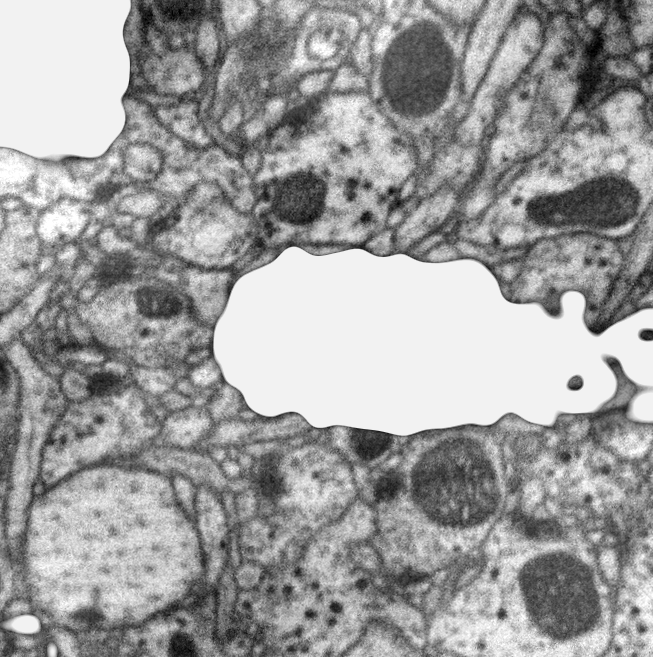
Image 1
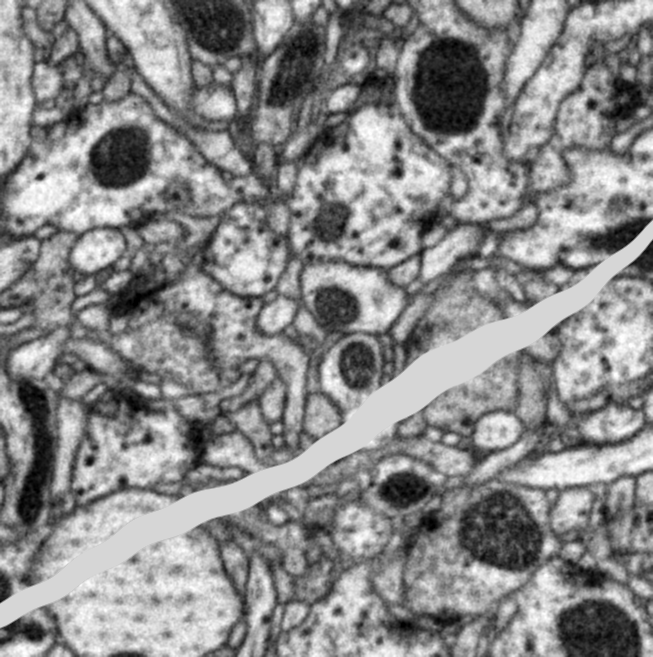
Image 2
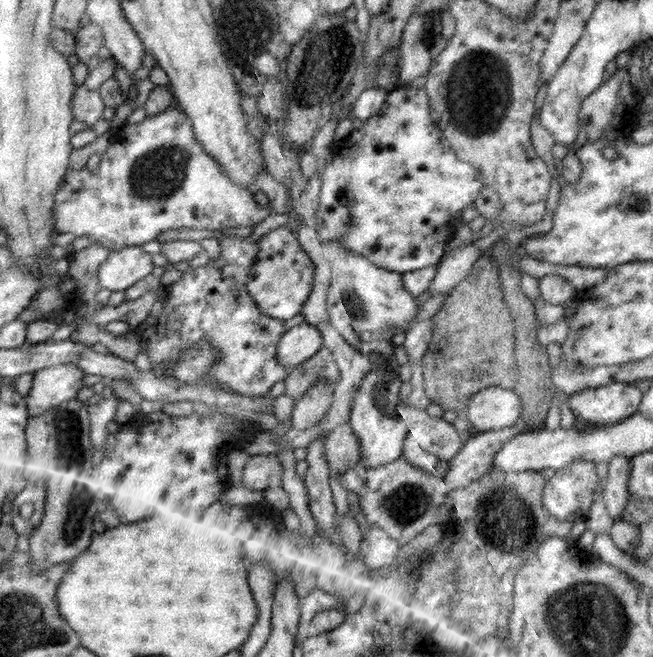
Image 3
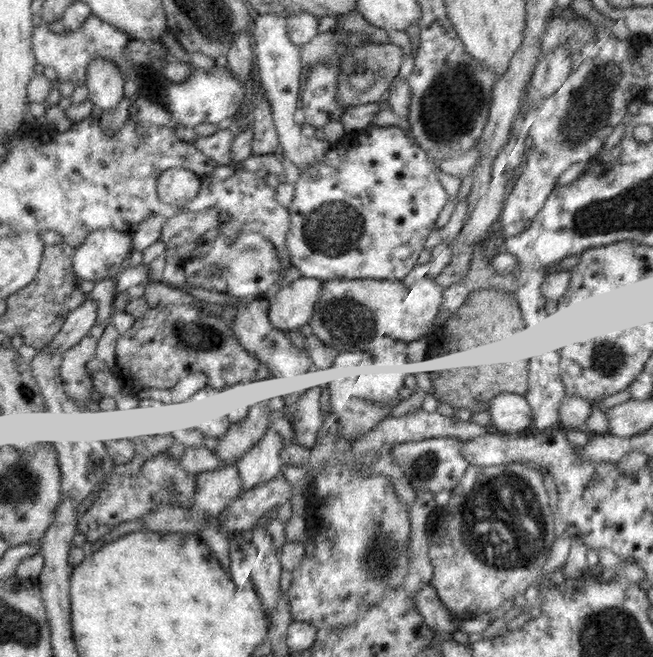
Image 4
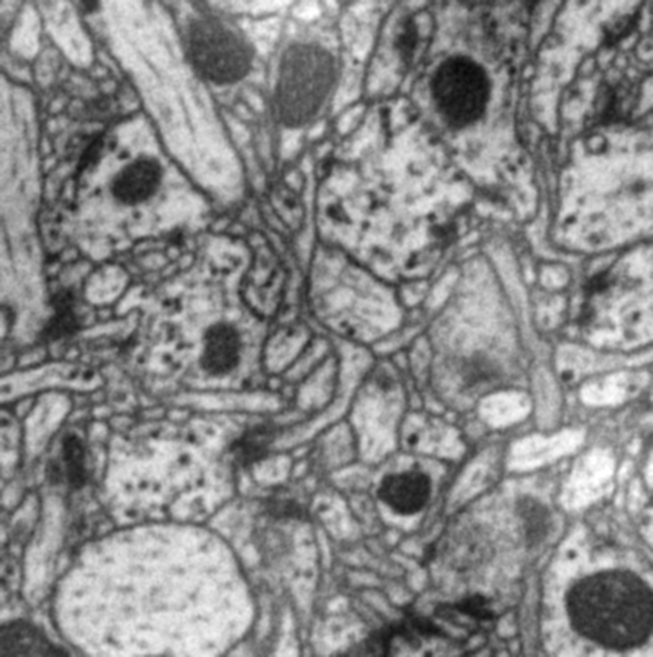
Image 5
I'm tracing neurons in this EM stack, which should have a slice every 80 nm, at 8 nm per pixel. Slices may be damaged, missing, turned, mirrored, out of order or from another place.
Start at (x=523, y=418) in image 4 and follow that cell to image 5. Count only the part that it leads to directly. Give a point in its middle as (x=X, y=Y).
(x=500, y=410)

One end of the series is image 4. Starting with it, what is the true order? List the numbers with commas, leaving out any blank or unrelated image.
4, 1, 2, 3, 5

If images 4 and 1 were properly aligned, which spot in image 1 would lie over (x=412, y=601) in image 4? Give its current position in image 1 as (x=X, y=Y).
(x=363, y=560)

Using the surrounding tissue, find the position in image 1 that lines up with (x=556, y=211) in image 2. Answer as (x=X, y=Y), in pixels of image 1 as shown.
(x=518, y=179)

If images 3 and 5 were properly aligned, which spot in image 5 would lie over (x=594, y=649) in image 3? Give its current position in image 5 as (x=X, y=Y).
(x=632, y=636)

